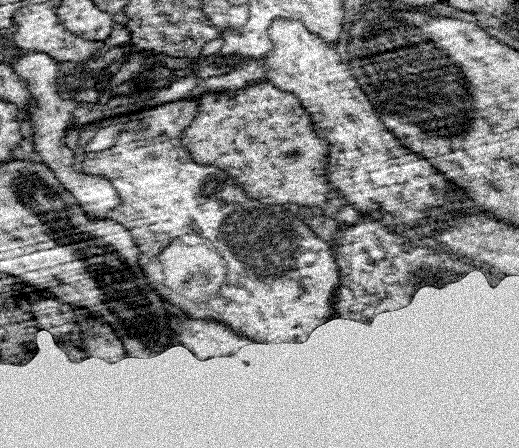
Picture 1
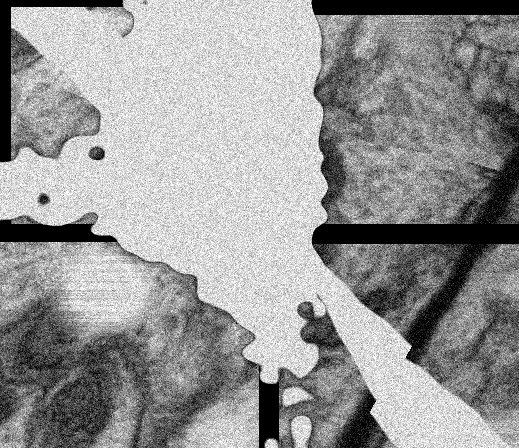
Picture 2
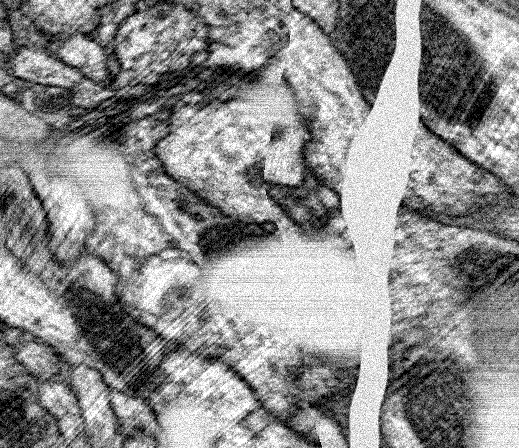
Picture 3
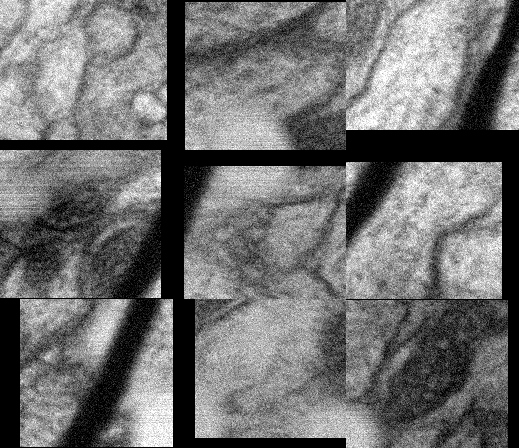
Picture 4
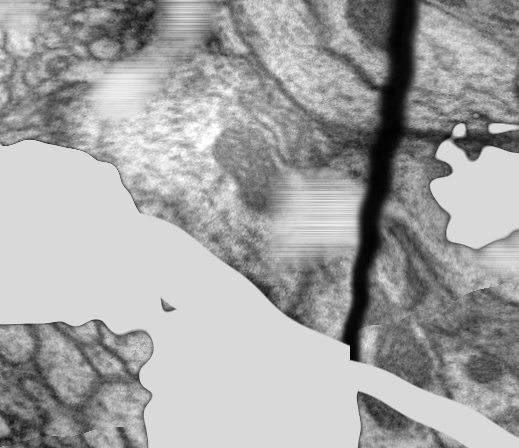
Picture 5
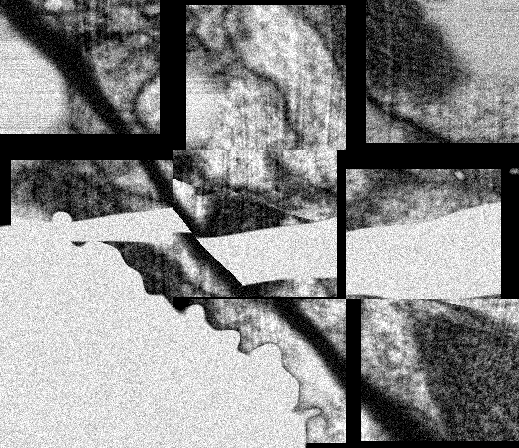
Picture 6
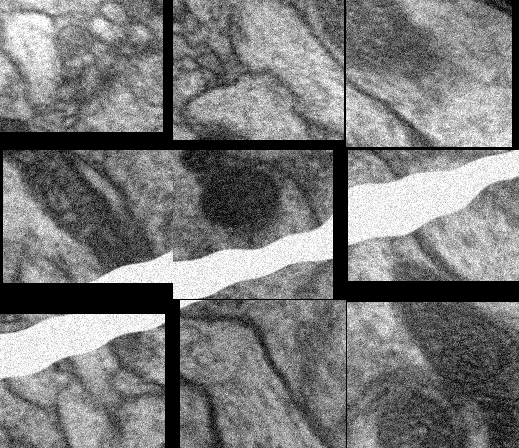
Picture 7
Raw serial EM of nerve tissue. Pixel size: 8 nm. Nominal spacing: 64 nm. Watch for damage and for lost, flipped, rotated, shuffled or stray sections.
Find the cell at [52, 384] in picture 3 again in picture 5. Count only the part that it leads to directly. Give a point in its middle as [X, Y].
[11, 337]

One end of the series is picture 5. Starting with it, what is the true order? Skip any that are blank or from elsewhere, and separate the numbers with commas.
5, 2, 4, 7, 6, 1, 3

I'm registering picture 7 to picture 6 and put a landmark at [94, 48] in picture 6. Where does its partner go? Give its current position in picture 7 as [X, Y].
[144, 58]

